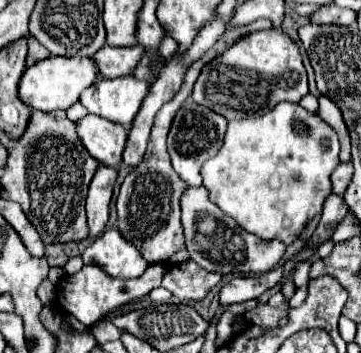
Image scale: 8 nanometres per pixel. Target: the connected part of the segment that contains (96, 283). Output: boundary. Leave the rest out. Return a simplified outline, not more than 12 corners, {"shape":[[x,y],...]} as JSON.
{"shape":[[94,264],[58,284],[58,306],[86,328],[162,284],[166,266],[118,280]]}

